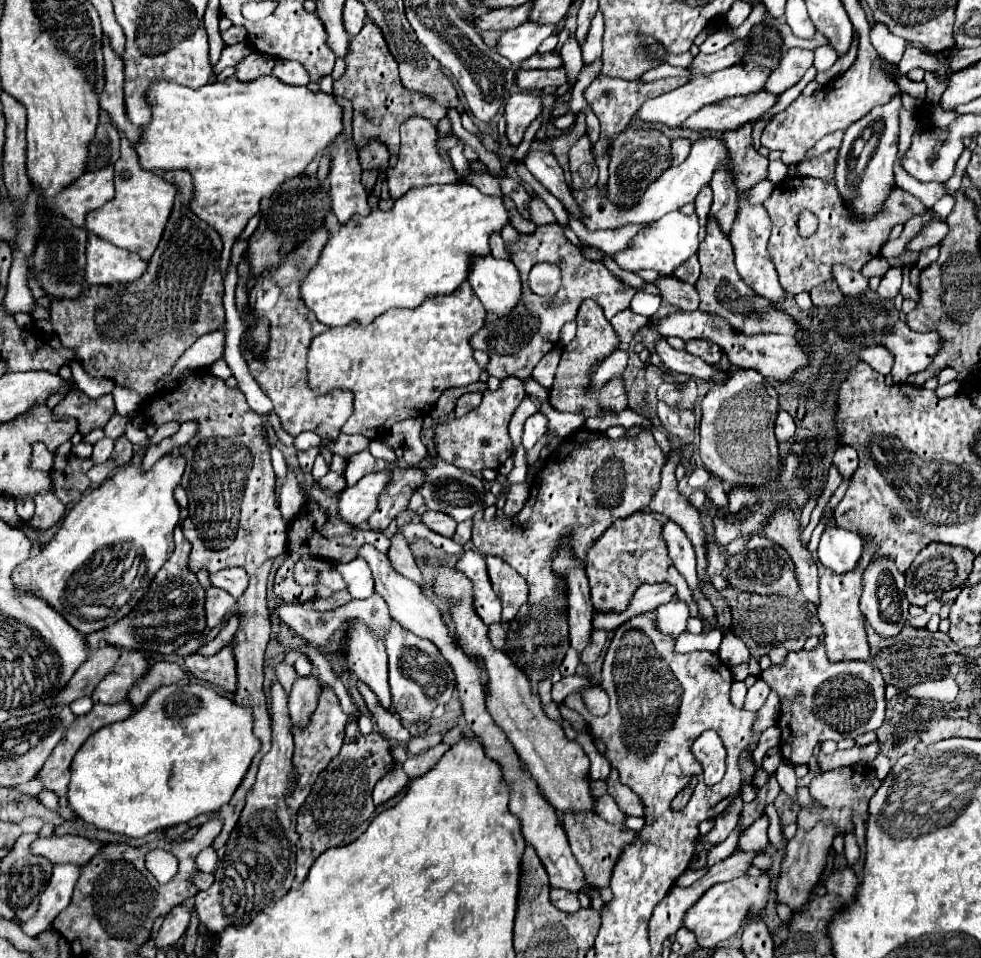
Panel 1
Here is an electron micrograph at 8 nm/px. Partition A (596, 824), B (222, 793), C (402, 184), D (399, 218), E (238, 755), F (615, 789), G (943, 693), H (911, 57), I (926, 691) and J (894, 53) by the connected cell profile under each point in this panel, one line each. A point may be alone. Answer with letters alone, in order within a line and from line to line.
A
B E
C
D
F
G I
H
J

